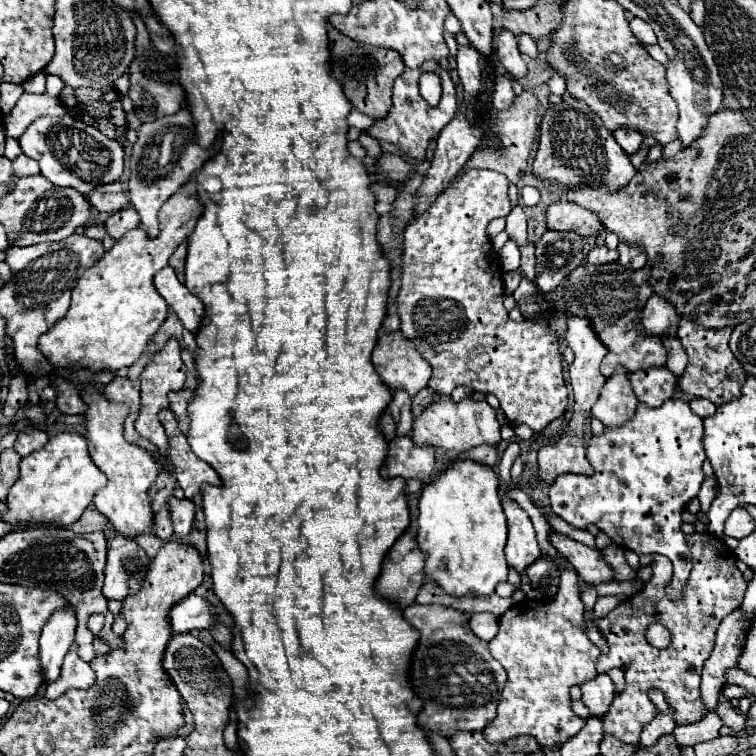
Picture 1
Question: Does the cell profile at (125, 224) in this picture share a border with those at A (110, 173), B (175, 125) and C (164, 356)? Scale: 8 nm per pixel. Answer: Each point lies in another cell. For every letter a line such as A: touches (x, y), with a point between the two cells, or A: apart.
A: apart
B: touches (137, 213)
C: apart

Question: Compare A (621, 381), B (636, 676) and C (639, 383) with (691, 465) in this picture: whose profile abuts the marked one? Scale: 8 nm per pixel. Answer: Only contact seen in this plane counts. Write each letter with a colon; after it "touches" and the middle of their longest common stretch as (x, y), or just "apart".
A: touches (627, 420)
B: touches (672, 570)
C: touches (654, 406)

